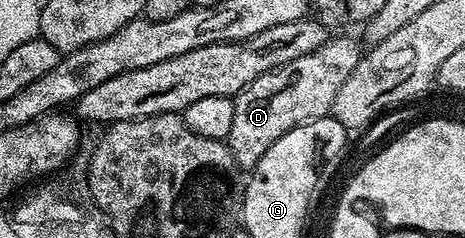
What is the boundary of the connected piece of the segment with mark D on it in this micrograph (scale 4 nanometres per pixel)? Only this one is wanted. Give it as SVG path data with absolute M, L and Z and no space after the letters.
M331 36L316 51L312 51L308 55L300 55L298 59L292 59L280 68L268 71L254 80L244 92L234 98L234 114L232 115L232 129L228 144L230 154L234 156L235 166L242 168L243 165L243 170L246 171L253 169L254 164L264 155L264 151L268 151L268 147L272 147L272 143L276 143L276 139L280 139L280 135L292 131L298 125L327 116L336 99L336 91L340 91L344 79L348 79L348 75L352 75L352 71L363 56L364 49L361 49L352 38Z

